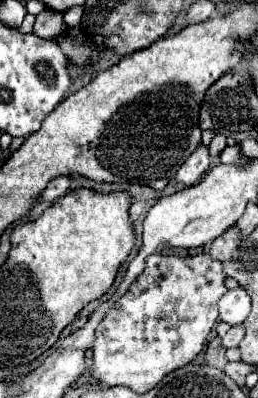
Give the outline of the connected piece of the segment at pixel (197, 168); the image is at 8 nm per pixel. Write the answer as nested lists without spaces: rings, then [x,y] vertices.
[[[200,145],[200,147],[182,163],[182,167],[178,169],[178,173],[176,173],[174,179],[176,179],[178,183],[182,183],[184,187],[192,187],[192,185],[198,183],[200,177],[206,173],[208,165],[210,165],[208,149],[206,149],[204,145]]]

